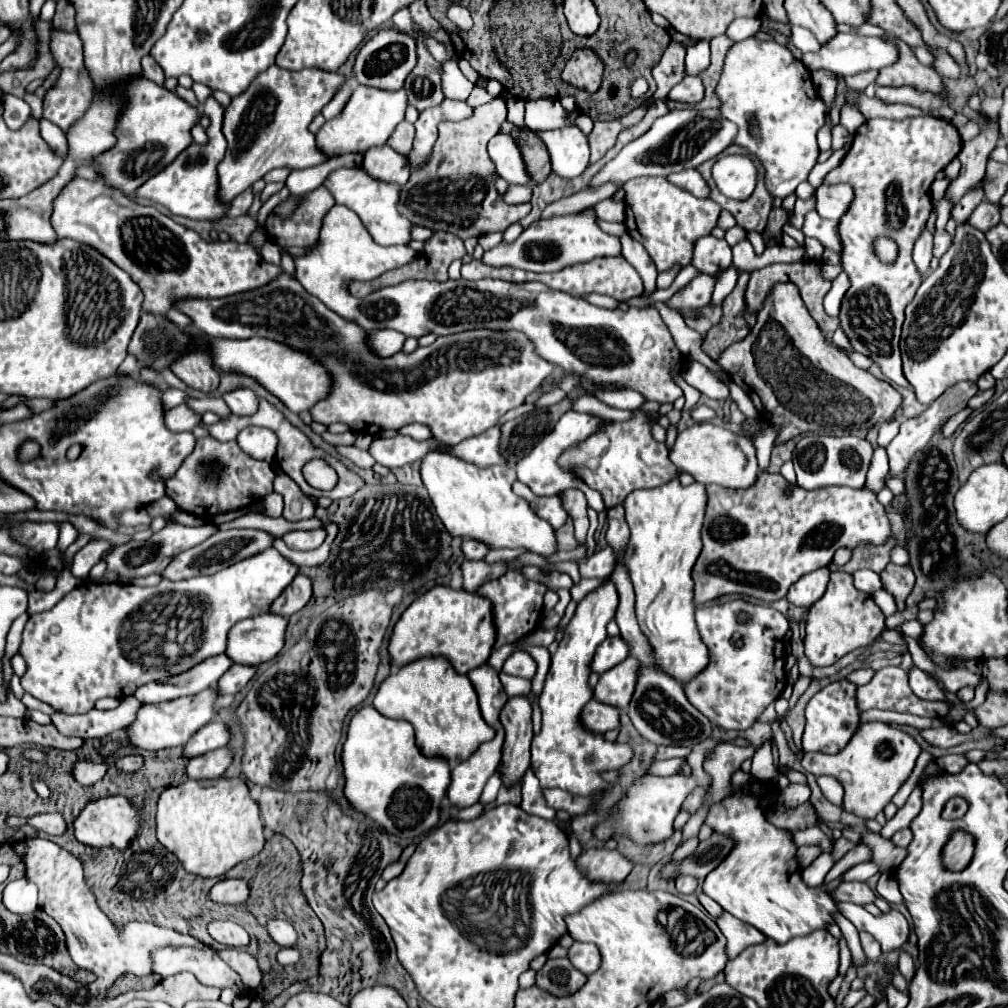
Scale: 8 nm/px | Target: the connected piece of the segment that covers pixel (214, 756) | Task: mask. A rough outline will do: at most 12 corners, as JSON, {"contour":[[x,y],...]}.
{"contour":[[222,747],[188,761],[188,779],[222,777],[232,751]]}

